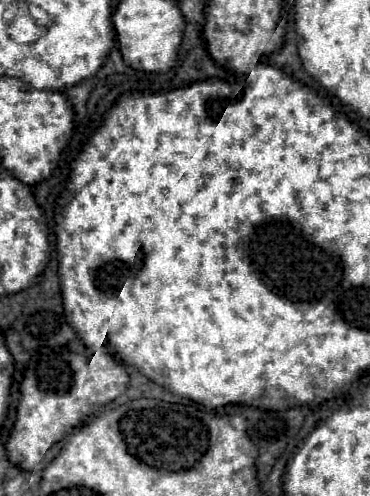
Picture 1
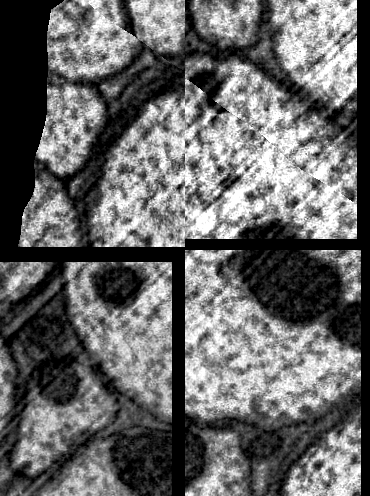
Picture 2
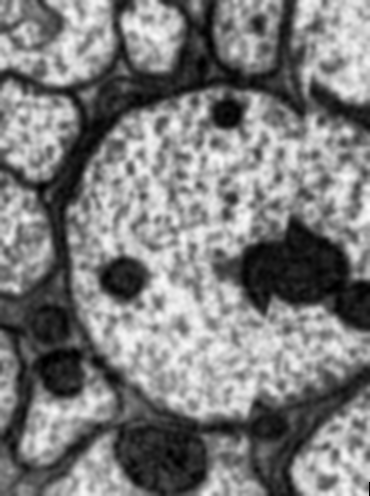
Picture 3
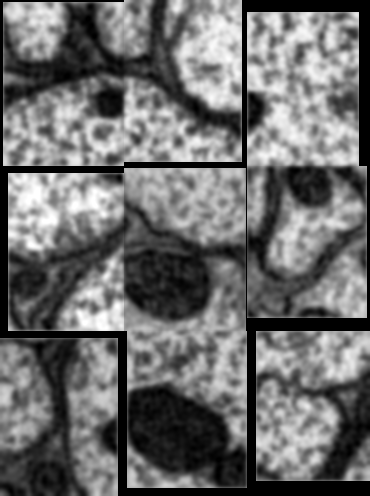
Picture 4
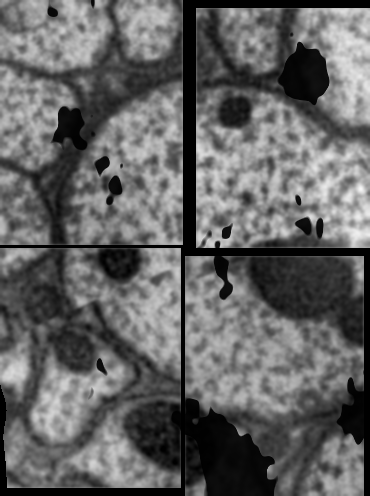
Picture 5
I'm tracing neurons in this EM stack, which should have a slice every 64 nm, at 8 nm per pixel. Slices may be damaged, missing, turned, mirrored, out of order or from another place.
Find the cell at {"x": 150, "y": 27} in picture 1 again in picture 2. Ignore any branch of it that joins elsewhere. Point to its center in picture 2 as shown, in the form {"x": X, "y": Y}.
{"x": 162, "y": 12}

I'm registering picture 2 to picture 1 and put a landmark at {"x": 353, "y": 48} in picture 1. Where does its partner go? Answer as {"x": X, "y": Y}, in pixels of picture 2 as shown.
{"x": 325, "y": 43}

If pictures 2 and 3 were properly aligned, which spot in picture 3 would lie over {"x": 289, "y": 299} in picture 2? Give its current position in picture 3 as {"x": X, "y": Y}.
{"x": 292, "y": 280}

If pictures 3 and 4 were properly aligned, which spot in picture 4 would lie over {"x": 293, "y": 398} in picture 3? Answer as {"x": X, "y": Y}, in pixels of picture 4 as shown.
{"x": 52, "y": 252}

